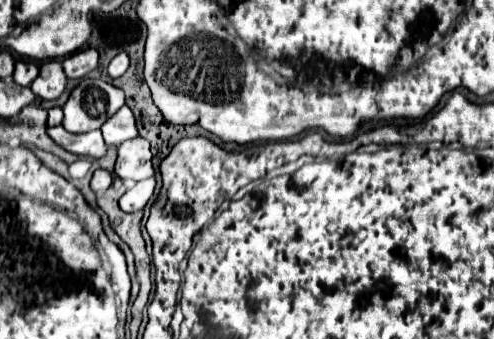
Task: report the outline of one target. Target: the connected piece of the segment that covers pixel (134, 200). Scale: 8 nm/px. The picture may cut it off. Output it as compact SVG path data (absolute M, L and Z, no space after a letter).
M155 178L137 182L131 190L127 190L127 192L121 196L121 200L119 200L121 210L123 210L123 212L139 212L139 210L143 210L145 204L151 200L153 190L155 190Z

